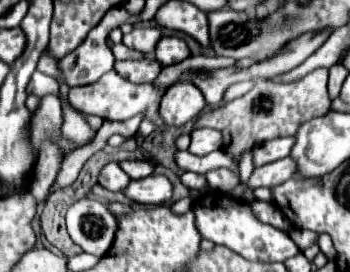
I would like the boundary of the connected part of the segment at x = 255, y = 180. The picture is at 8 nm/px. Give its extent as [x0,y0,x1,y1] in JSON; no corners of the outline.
[228,158,296,200]

